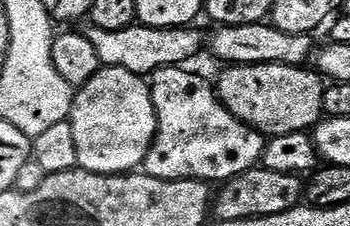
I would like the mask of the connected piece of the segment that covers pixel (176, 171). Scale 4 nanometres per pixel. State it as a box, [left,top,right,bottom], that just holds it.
[142,66,263,182]

